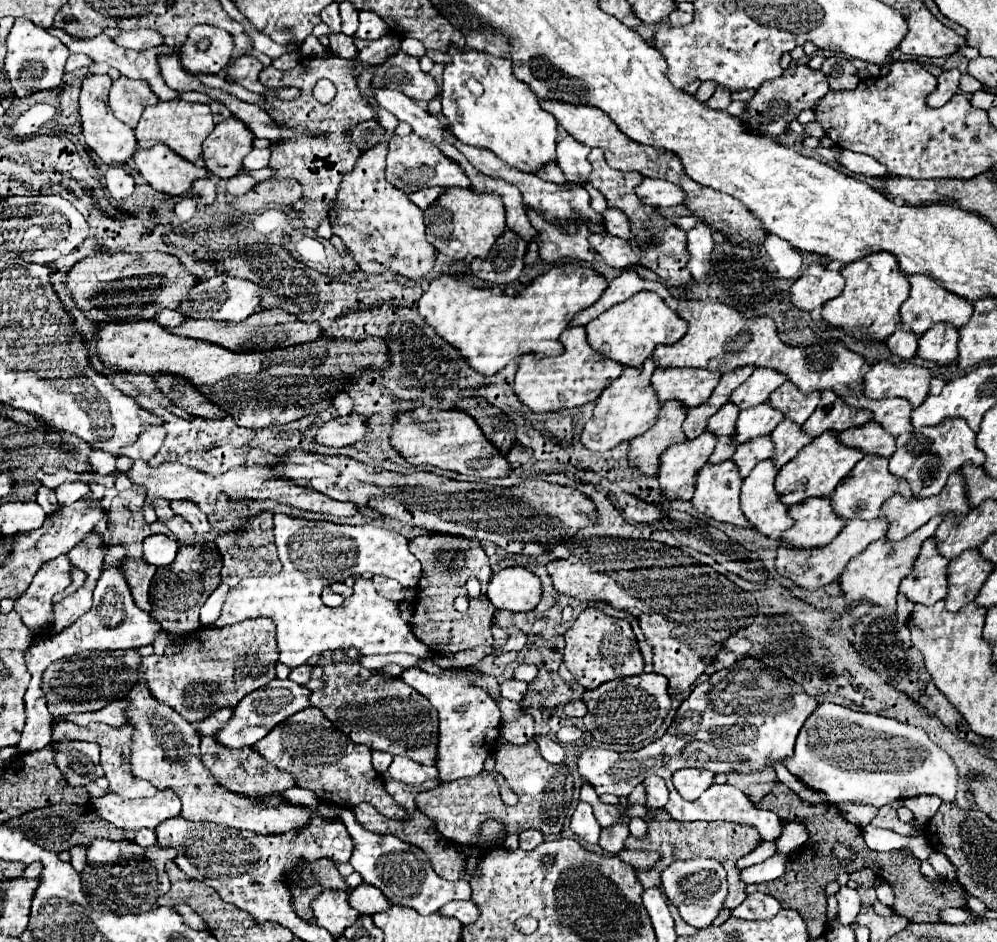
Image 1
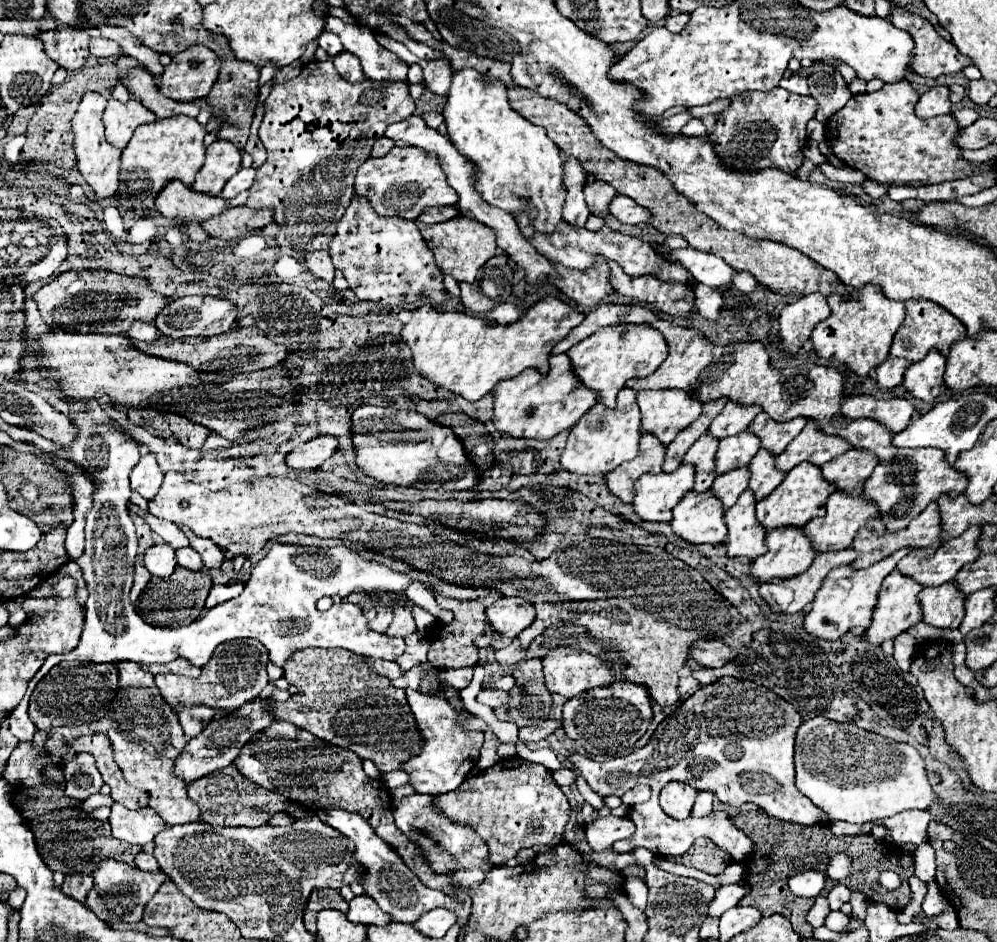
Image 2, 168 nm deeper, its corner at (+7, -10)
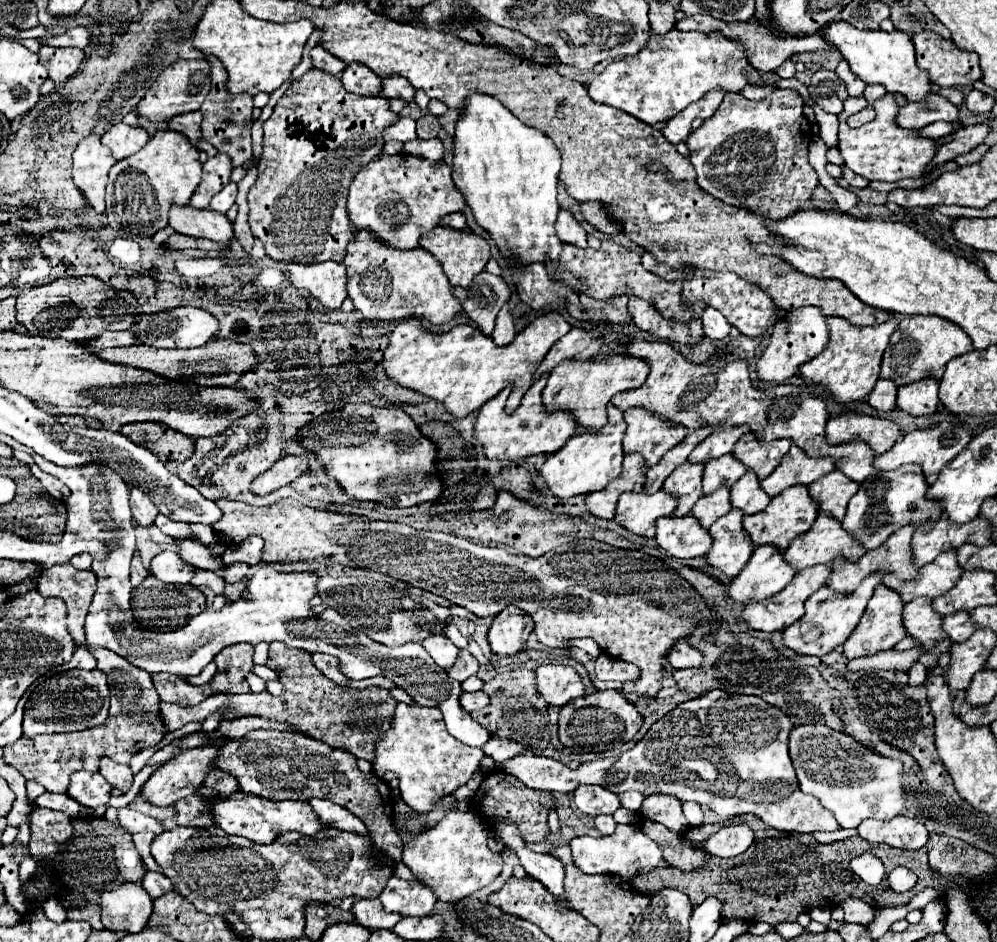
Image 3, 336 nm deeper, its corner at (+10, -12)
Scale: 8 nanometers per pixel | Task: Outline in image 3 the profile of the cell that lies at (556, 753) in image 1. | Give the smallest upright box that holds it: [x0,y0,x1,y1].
[576,786,620,816]

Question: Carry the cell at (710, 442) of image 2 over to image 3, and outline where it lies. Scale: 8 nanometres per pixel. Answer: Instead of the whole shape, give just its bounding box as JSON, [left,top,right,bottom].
[664,462,704,516]

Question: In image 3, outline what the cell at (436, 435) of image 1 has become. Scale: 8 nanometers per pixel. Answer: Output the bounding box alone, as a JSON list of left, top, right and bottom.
[298,402,440,508]

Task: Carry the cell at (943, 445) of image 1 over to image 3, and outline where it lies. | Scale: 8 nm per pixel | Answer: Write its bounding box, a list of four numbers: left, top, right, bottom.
[842,466,940,550]

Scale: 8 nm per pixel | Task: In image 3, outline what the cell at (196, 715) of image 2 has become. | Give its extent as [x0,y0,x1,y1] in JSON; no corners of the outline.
[152,674,214,706]

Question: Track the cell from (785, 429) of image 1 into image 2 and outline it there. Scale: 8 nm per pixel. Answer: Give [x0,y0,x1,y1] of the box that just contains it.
[749,448,787,500]

